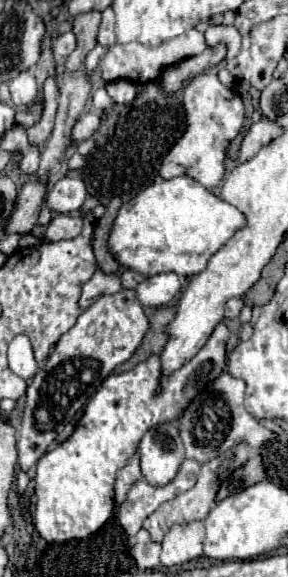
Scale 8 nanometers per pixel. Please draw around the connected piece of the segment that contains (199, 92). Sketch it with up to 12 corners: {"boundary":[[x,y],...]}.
{"boundary":[[214,72],[184,86],[186,130],[160,176],[204,188],[224,178],[242,98]]}

